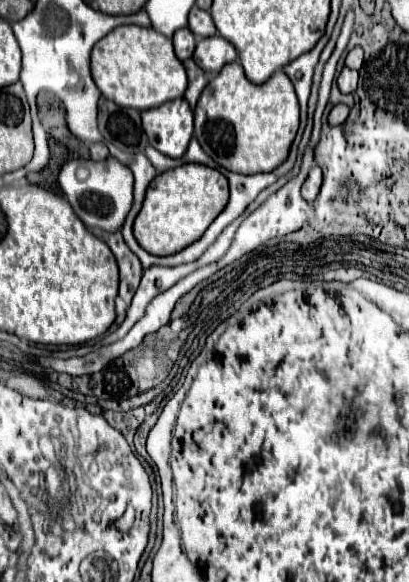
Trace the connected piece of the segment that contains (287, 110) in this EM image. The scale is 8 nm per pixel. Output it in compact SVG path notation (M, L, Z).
M229 62L205 86L195 108L195 138L225 170L237 174L273 172L281 166L299 128L299 102L289 76L277 70L265 84L247 80L241 62Z

